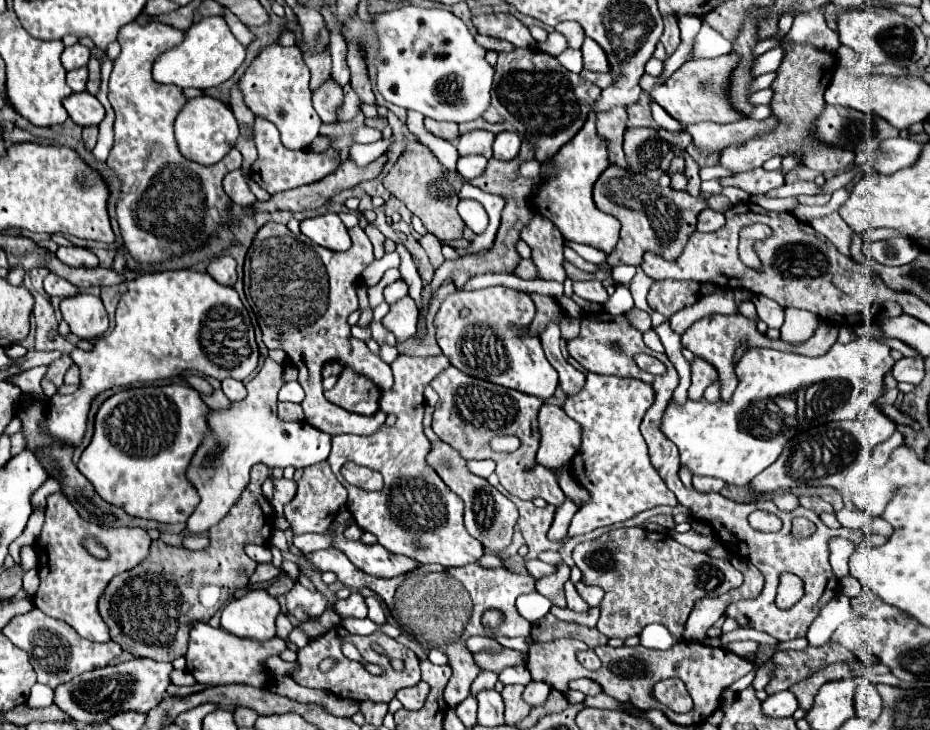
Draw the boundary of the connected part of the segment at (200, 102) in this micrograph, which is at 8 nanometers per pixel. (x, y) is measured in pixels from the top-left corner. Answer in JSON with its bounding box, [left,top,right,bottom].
[174,97,240,165]

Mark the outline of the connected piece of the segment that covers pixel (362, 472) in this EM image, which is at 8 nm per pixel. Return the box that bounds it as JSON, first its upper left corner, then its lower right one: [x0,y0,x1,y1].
[341,462,384,491]

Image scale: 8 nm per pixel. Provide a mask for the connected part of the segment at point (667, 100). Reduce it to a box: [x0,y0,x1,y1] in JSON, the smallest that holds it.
[650,53,746,125]

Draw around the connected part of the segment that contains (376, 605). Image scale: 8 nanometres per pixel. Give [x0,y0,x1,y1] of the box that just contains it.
[366,597,386,623]

